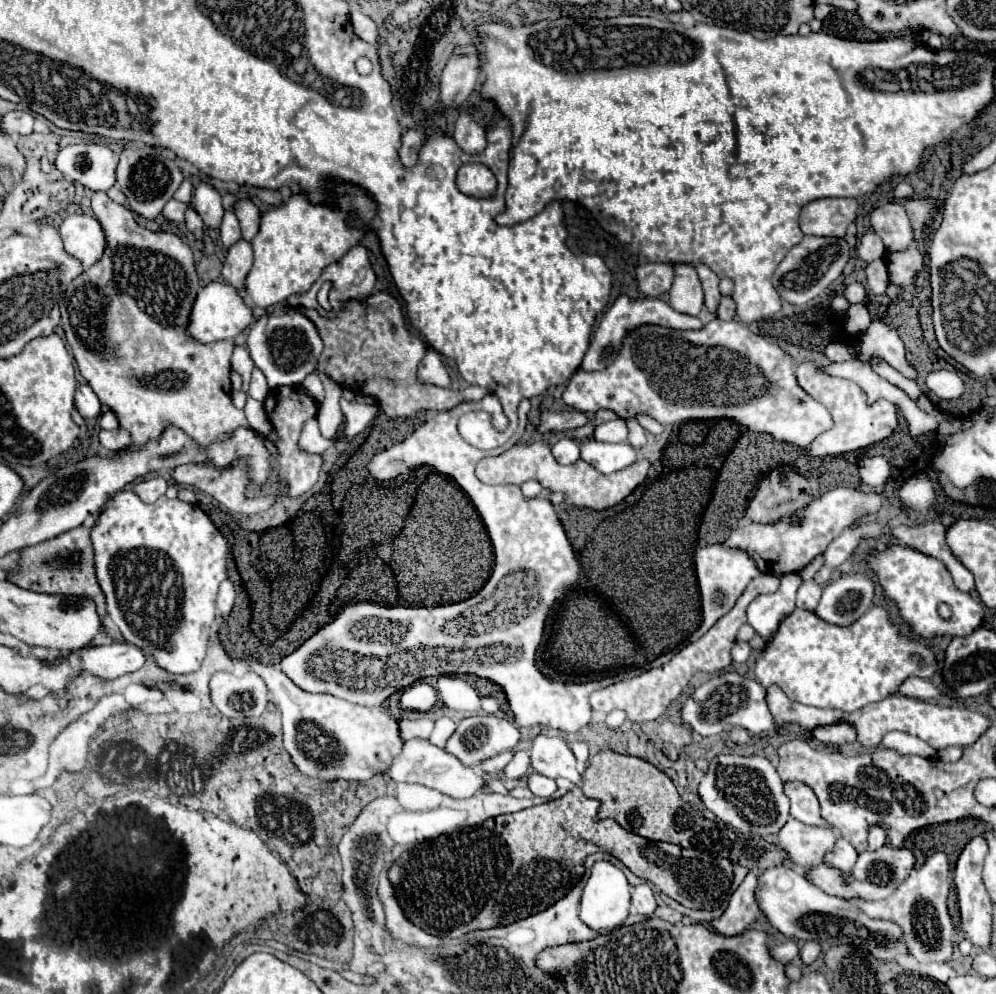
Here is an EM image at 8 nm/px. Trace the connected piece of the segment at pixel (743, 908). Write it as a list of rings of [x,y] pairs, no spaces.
[[[755,872],[747,874],[747,878],[741,882],[741,886],[733,892],[725,914],[713,922],[713,926],[719,934],[737,936],[743,930],[747,930],[749,924],[753,924],[755,920],[759,920],[763,916],[761,908],[757,906],[757,898],[755,898],[757,878],[759,876]]]

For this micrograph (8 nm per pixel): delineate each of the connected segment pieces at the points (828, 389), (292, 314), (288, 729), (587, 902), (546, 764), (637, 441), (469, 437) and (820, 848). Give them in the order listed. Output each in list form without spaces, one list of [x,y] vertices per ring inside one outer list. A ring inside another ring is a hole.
[[[803,362],[797,368],[797,382],[813,400],[817,400],[825,408],[829,408],[829,412],[833,416],[833,428],[829,428],[825,434],[817,436],[809,446],[803,448],[807,456],[843,454],[843,452],[867,448],[867,446],[891,436],[891,432],[899,424],[897,406],[893,402],[887,402],[885,398],[869,402],[867,394],[863,392],[863,388],[859,384],[855,384],[851,380],[843,380],[843,378],[831,378],[823,372],[817,372],[815,364],[811,364],[811,362]]]
[[[281,308],[275,310],[271,316],[261,316],[247,336],[247,346],[255,366],[265,374],[271,388],[285,386],[285,384],[289,386],[301,384],[305,376],[315,372],[317,358],[323,350],[323,342],[317,334],[317,328],[297,308]],[[281,314],[285,314],[285,326],[283,328],[273,326],[273,320],[281,318]]]
[[[247,660],[249,668],[261,674],[269,688],[269,700],[281,710],[283,716],[283,748],[291,756],[291,762],[307,778],[321,778],[323,782],[347,780],[367,782],[377,774],[383,774],[393,764],[393,758],[401,754],[403,740],[395,720],[383,714],[381,708],[367,708],[335,698],[331,694],[311,694],[301,690],[293,680],[275,666],[263,666],[255,660]]]
[[[607,860],[595,862],[593,868],[591,868],[591,876],[585,884],[583,896],[581,896],[581,910],[579,910],[581,920],[589,928],[597,930],[599,934],[607,934],[607,932],[617,930],[619,926],[623,926],[623,920],[629,914],[629,898],[631,898],[629,888],[631,886],[629,886],[621,868],[617,868],[615,864],[611,864]]]
[[[539,734],[531,744],[531,768],[537,774],[549,778],[567,778],[571,782],[579,780],[577,760],[569,744],[559,736]]]
[[[631,418],[631,420],[627,420],[627,426],[629,426],[629,444],[635,448],[635,450],[639,450],[647,440],[645,440],[645,430],[643,430],[643,426],[635,420],[635,418]]]
[[[471,412],[459,418],[459,434],[475,448],[489,450],[505,444],[499,440],[499,430],[493,426],[493,418],[487,412]]]
[[[789,818],[779,832],[777,846],[787,854],[787,860],[795,866],[809,868],[823,862],[825,854],[835,848],[837,832],[831,828],[817,828]]]

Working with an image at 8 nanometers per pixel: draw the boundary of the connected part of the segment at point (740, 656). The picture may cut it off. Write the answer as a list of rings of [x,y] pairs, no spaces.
[[[737,640],[733,650],[731,650],[733,662],[747,662],[751,654],[753,654],[753,648],[749,646],[749,642],[741,642],[741,640]]]

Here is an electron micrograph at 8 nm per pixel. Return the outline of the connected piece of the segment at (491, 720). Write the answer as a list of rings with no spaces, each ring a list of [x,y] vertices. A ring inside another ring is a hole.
[[[495,714],[471,716],[459,722],[447,742],[447,752],[457,756],[465,766],[477,766],[495,754],[513,750],[519,738],[517,726],[507,718]]]

